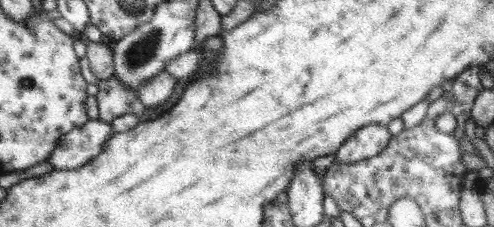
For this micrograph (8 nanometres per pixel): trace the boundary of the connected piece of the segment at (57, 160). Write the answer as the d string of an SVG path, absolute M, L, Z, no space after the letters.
M99 120L83 123L61 137L61 143L50 153L46 162L56 170L82 167L104 151L104 145L112 135L114 131L110 123Z

